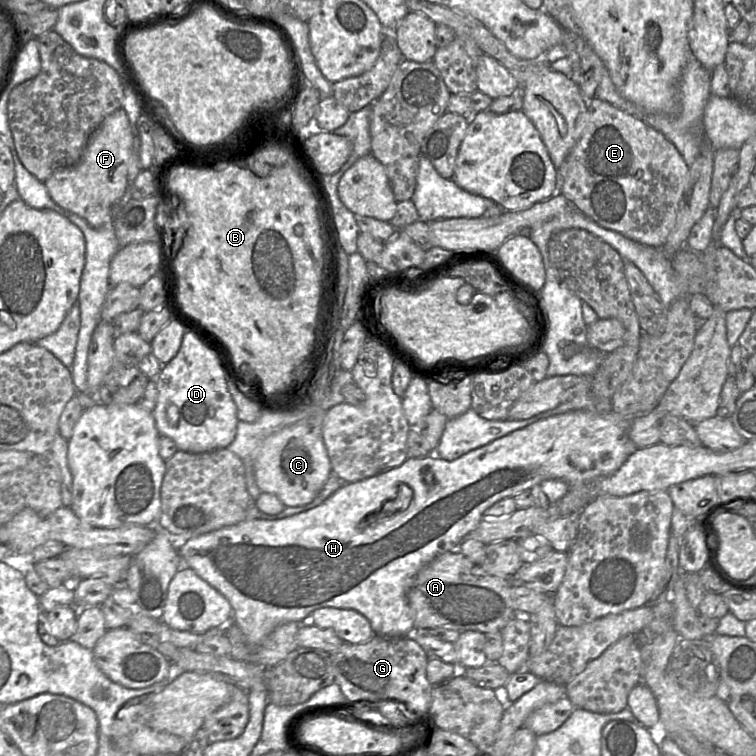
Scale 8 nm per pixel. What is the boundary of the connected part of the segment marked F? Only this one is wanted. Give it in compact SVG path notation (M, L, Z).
M120 108L107 116L91 134L76 165L57 169L44 182L50 197L57 205L82 217L94 228L112 221L111 207L126 190L131 147L131 126L125 110Z

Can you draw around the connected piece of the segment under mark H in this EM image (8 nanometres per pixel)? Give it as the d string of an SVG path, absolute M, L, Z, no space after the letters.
M583 410L569 411L539 420L523 429L511 432L484 446L471 450L455 460L444 460L435 454L407 458L398 467L385 470L357 482L344 483L323 503L310 510L276 520L257 518L242 521L190 538L182 542L177 551L182 560L182 565L192 568L229 601L233 610L233 622L240 628L247 643L252 648L259 647L278 625L286 622L301 622L314 610L324 607L358 611L369 620L372 630L379 637L404 637L413 633L414 627L414 613L408 603L407 593L416 575L425 565L440 554L457 549L461 542L483 520L485 510L504 498L514 497L518 493L530 490L534 485L539 485L542 481L548 479L563 480L569 485L569 488L573 488L615 473L628 457L638 449L628 436L633 419L635 418L624 417L612 411L609 413L593 413Z

